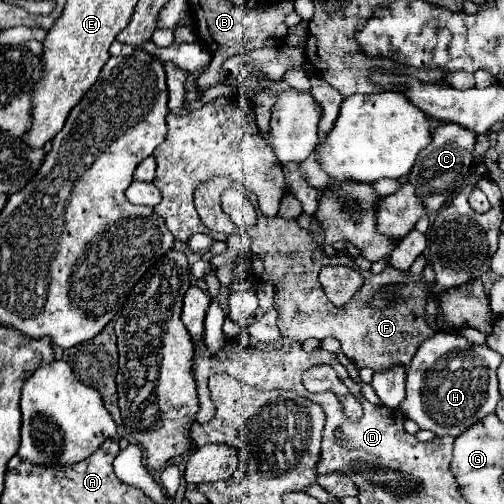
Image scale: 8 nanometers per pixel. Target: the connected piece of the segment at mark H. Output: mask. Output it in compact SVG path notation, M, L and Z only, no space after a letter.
M438 332L428 338L412 358L406 374L406 398L398 410L422 430L460 436L496 410L500 400L496 368L500 362L502 356L488 346L470 344L466 338L452 332Z

